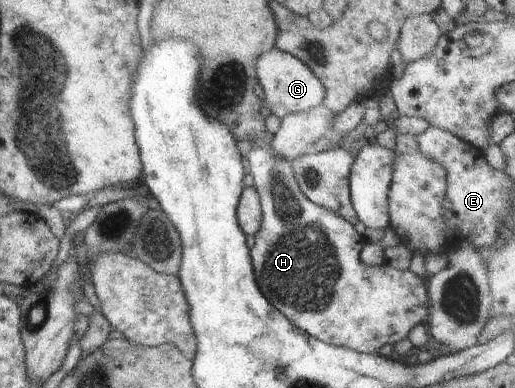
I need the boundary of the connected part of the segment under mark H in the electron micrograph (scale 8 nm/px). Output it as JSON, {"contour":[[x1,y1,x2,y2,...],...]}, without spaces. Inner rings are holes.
{"contour":[[253,146,248,157,244,159,247,167,247,173,251,174,253,178,254,189,257,191,260,207,262,210,262,221,259,230,255,234,255,244,250,250,252,265,254,268,255,280,258,289,263,293,269,304,272,304,279,312,282,312,297,328,303,332,311,335,317,340,329,343,332,345,344,346,362,353,377,354,379,349,385,344,397,344,400,340,408,338,409,332,417,324,426,325,428,320,428,292,426,278,421,278,415,275,412,271,406,271,394,268,388,262,384,262,379,266,369,266,360,259,360,250,362,249,365,239,362,235,357,233,355,227,342,216,339,216,332,210,323,208,314,202,311,202,298,187,294,179,294,172,292,169,292,162,281,159,275,156,270,146,267,148,256,148]]}

